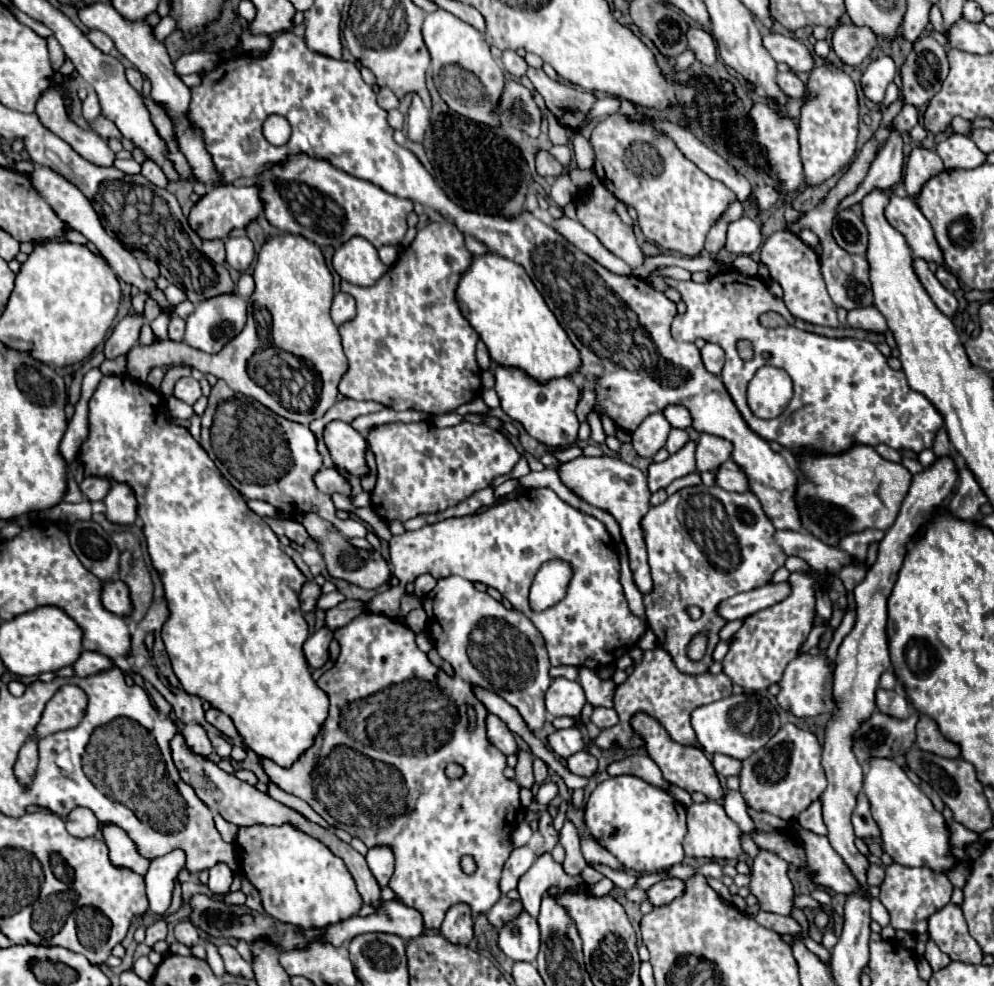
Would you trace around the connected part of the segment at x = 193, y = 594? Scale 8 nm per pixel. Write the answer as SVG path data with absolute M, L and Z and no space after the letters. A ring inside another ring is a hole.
M113 374L103 376L93 398L89 400L89 438L83 442L81 452L79 452L79 460L85 464L85 476L107 476L113 482L125 482L135 490L135 496L139 502L139 518L143 520L143 530L147 536L149 554L151 554L155 570L159 572L159 576L163 580L165 598L167 598L169 610L171 610L171 616L165 622L161 636L163 636L169 660L173 664L173 672L179 678L181 686L189 694L207 700L213 708L227 714L233 720L237 732L243 736L245 744L257 756L269 758L275 764L289 768L293 762L299 760L299 756L305 750L309 750L313 746L315 736L319 734L319 730L327 718L327 710L329 710L329 698L313 680L309 664L303 656L303 642L309 636L309 626L301 614L297 596L299 596L301 586L307 580L299 572L295 562L281 550L279 540L277 540L275 532L267 526L267 522L261 516L257 516L255 512L251 512L251 516L249 516L249 508L247 508L245 500L241 500L241 494L229 482L225 482L225 478L221 476L221 472L217 470L213 460L205 454L205 450L201 450L201 444L193 440L189 430L169 422L169 414L167 414L167 408L165 408L161 396L155 394L153 390L149 390L149 386L143 388L141 384L133 384L133 382L129 386L129 384L125 384L125 380L127 380L127 376L113 376Z

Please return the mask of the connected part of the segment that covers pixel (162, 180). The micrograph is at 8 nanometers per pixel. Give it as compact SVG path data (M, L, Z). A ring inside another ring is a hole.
M145 160L145 162L143 162L143 170L141 170L141 174L143 174L149 182L153 182L155 186L165 188L165 186L169 184L167 178L165 178L165 174L161 174L161 168L159 168L153 160Z

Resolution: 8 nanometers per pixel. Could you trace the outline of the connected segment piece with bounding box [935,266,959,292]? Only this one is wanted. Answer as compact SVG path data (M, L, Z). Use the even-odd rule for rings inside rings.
M937 268L937 272L935 272L935 276L937 276L937 280L947 288L947 290L951 290L951 292L955 292L957 288L959 288L959 282L957 282L957 278L947 270L947 268Z

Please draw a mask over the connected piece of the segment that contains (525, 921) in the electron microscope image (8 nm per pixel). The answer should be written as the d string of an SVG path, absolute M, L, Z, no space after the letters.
M527 912L499 930L499 946L511 960L521 962L535 962L539 950L539 926L537 920L531 918Z

